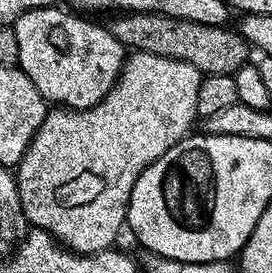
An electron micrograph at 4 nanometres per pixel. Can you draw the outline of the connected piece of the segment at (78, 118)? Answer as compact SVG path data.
M132 52L125 59L120 80L122 86L116 86L97 108L88 112L49 111L44 125L18 166L22 210L26 210L29 225L50 233L67 251L75 252L77 256L93 256L117 247L116 239L128 223L128 207L134 186L147 168L188 139L193 131L196 111L205 120L239 103L234 77L209 76L205 79L186 62L158 58L145 52Z

